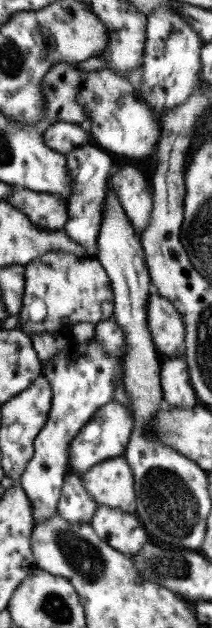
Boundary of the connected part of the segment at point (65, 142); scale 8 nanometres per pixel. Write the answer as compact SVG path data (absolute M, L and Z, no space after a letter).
M59 120L42 130L45 145L57 153L67 155L71 150L92 142L85 125Z

